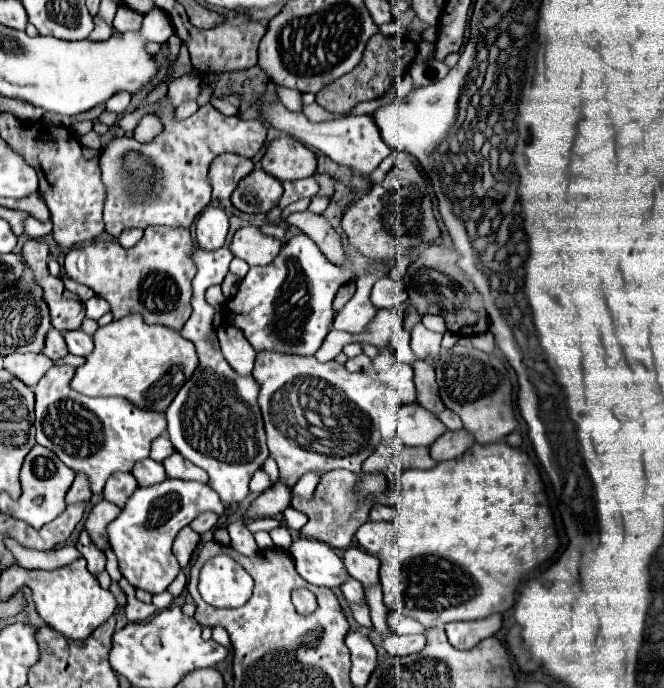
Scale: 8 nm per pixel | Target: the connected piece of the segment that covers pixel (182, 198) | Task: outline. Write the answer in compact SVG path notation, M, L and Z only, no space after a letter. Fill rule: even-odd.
M163 96L158 103L160 106L157 117L163 122L163 134L159 134L157 140L137 142L135 138L119 136L107 144L107 148L101 152L99 158L103 170L103 184L107 186L103 220L105 220L105 230L113 238L117 238L125 228L147 228L149 224L189 228L212 199L212 188L207 182L207 174L213 158L225 152L253 158L263 146L267 136L267 128L261 120L241 120L237 116L223 116L211 104L199 106L199 110L185 120L173 120L175 110L169 106L169 98ZM127 152L137 152L141 156L147 156L153 164L157 164L159 170L155 172L155 186L151 188L153 198L133 204L127 188L129 176L123 170L123 162L121 162ZM163 160L169 162L171 166L169 172L163 170Z

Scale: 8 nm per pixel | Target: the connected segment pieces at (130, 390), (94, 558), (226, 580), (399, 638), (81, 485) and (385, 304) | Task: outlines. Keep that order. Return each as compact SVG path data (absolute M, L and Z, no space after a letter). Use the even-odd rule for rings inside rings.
M129 314L101 326L93 340L95 350L87 356L87 362L77 368L71 382L71 388L85 396L123 396L133 400L139 408L163 412L199 366L191 340L183 338L179 330L161 324L147 324L141 314Z
M81 530L79 540L77 540L75 546L77 546L77 550L83 554L83 558L87 560L87 568L89 568L89 572L99 574L99 572L105 570L105 554L91 542L87 530Z
M229 554L213 556L201 570L199 592L217 608L243 606L253 592L253 578Z
M393 634L389 638L385 638L383 648L391 654L391 656L409 656L415 652L421 652L427 646L427 638L423 634Z
M77 474L71 490L67 492L67 504L75 504L79 500L91 500L91 488L85 474Z
M383 276L371 290L371 304L375 308L395 308L405 302L405 288L391 276Z

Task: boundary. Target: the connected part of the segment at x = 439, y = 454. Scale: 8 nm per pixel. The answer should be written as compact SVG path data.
M455 430L455 432L445 432L439 436L431 446L431 456L441 462L441 460L453 460L457 456L463 456L471 446L475 444L475 438L467 430Z

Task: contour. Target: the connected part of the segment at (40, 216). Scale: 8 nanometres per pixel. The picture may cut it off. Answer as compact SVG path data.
M33 192L31 196L25 196L25 198L19 198L19 200L15 200L15 208L17 210L25 210L25 212L29 212L33 218L37 218L37 220L49 220L49 208L47 208L47 204L45 204L45 200L43 200L43 196L39 194L39 192Z

